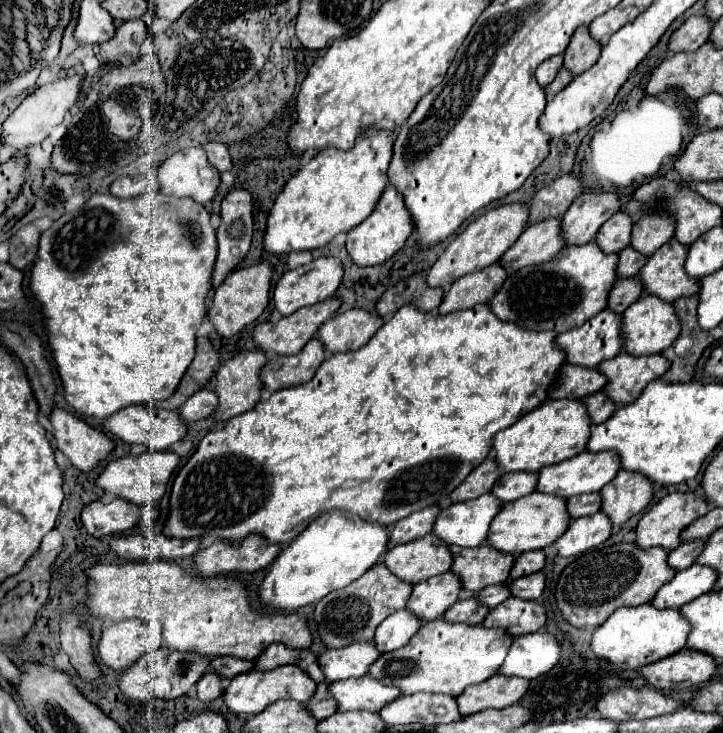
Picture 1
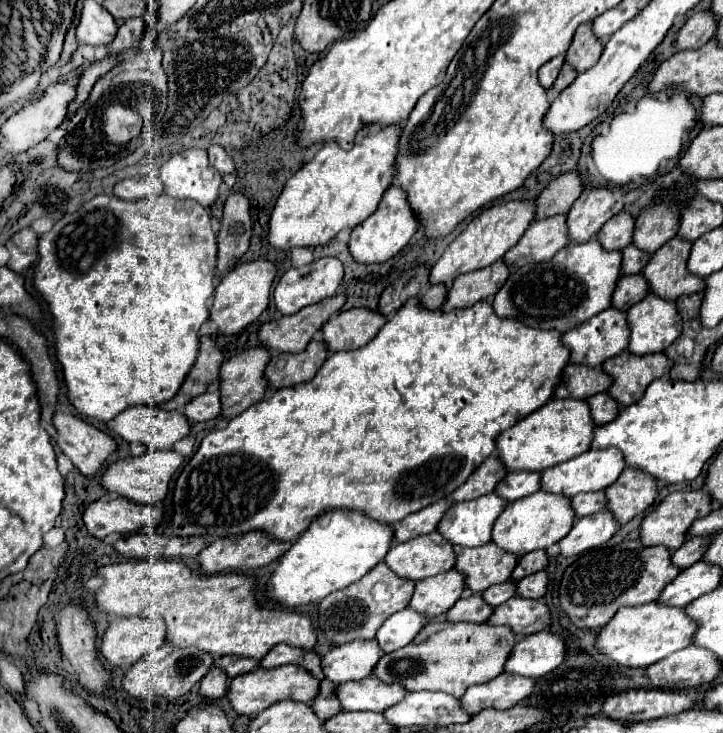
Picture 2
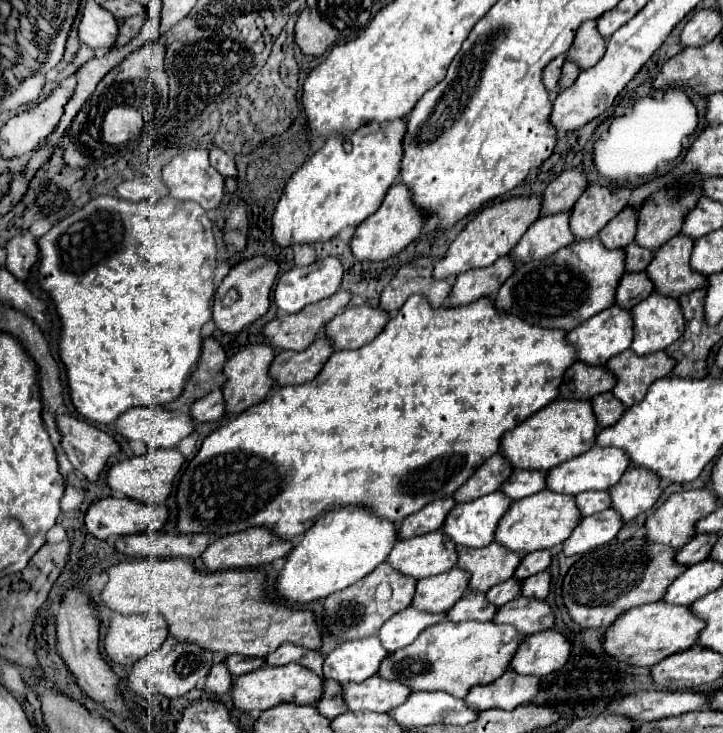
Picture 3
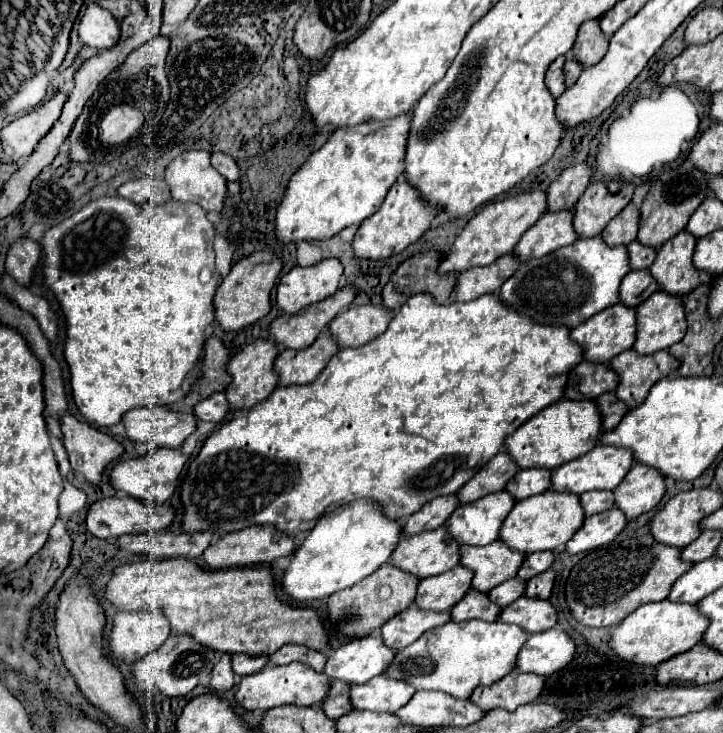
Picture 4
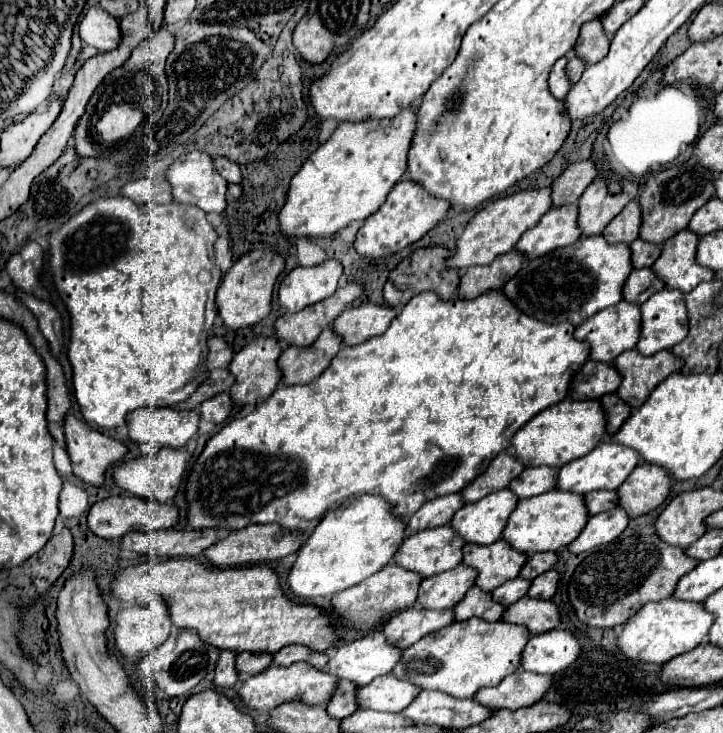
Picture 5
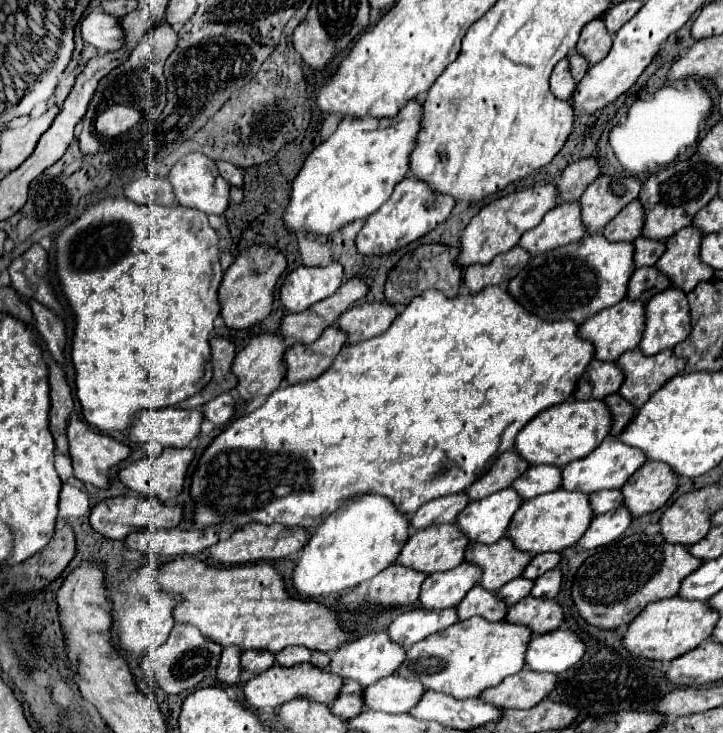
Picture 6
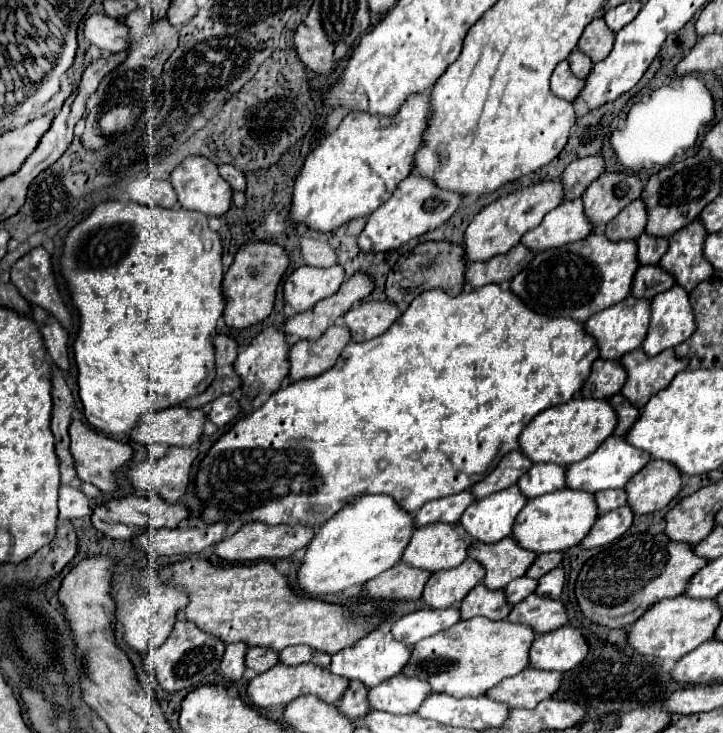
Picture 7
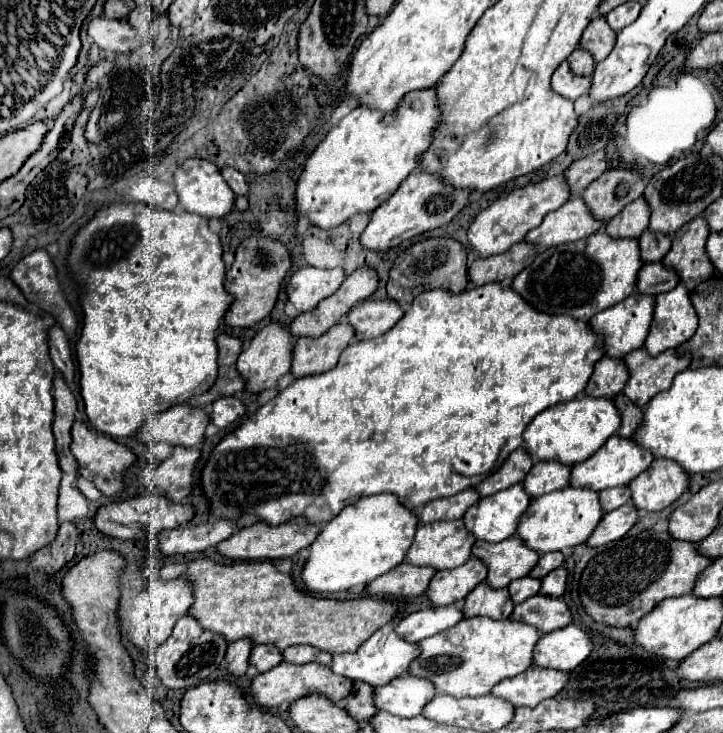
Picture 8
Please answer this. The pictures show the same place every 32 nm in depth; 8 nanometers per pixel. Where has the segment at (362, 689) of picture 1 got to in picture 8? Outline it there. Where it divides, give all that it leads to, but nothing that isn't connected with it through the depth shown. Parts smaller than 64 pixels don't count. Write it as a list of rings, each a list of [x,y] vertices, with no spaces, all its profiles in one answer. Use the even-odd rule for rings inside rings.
[[[398,676],[392,684],[374,688],[374,706],[396,716],[418,716],[424,704],[434,696],[432,682],[416,676]]]

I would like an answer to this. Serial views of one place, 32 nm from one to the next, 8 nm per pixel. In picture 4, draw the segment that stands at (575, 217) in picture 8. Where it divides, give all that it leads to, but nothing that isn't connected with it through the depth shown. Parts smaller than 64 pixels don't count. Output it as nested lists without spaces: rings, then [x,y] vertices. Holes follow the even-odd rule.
[[[574,208],[546,212],[536,226],[524,232],[524,236],[514,248],[514,256],[518,256],[522,262],[528,262],[532,258],[544,258],[556,248],[572,244],[578,238],[572,228],[572,216]]]

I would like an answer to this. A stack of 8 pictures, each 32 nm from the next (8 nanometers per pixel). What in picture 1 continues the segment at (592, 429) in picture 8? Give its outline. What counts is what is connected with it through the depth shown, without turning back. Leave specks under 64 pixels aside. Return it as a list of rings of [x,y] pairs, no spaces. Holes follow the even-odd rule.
[[[544,400],[538,408],[524,414],[514,426],[498,432],[492,438],[492,450],[504,472],[538,472],[544,466],[584,452],[590,424],[588,412],[580,400]]]

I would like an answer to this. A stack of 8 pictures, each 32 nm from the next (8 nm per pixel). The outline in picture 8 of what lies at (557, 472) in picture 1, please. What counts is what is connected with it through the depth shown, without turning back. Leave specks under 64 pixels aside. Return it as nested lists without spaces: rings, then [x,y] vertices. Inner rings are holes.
[[[610,436],[608,442],[596,454],[592,454],[588,460],[578,462],[570,468],[570,486],[596,490],[596,492],[600,492],[604,488],[626,486],[632,478],[636,478],[640,472],[644,472],[644,468],[648,468],[652,460],[654,460],[652,452],[636,446],[634,442],[628,442],[626,438]]]

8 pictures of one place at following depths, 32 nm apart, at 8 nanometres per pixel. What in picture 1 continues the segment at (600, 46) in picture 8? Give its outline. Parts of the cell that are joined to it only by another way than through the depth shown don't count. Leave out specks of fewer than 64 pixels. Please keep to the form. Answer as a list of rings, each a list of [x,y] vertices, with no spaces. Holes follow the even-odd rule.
[[[580,26],[564,52],[564,68],[570,70],[572,76],[582,74],[584,70],[592,68],[600,56],[600,44],[588,34],[586,26]]]

